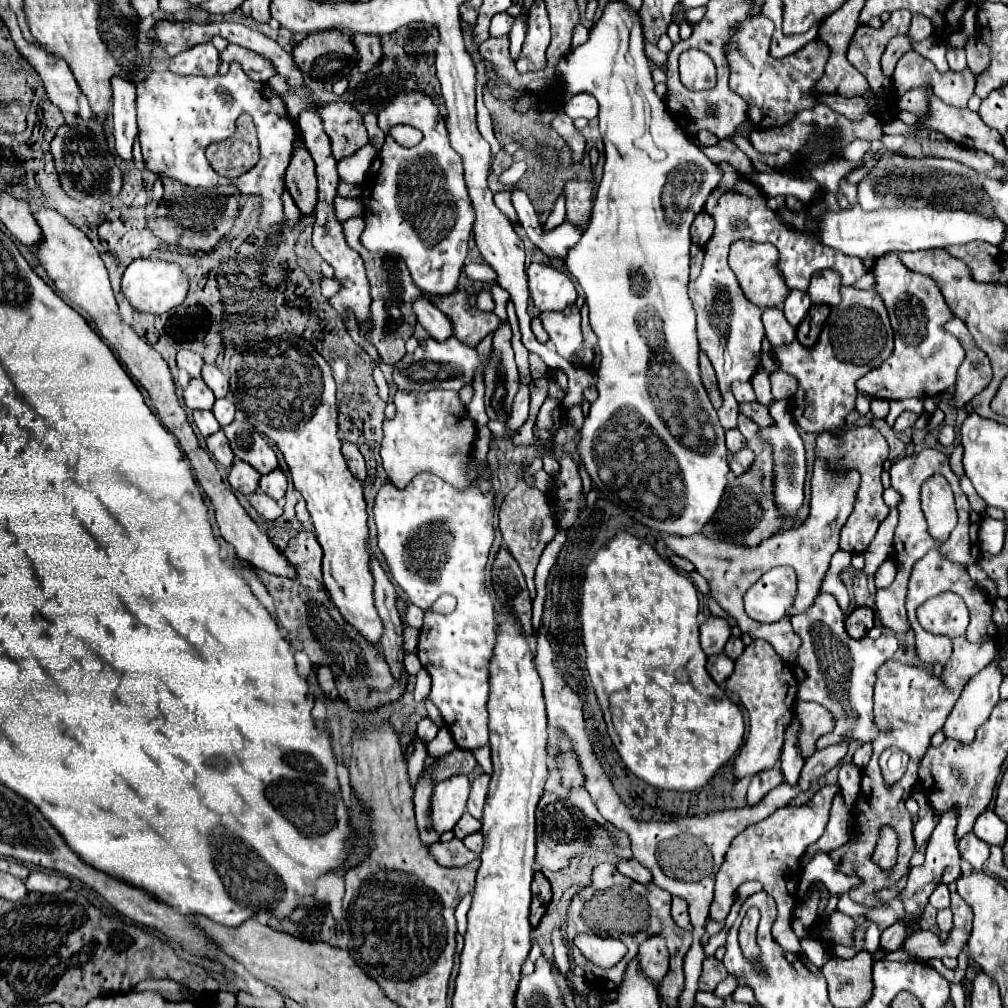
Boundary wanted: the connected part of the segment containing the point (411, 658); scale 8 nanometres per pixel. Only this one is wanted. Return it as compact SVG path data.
M408 653L405 655L405 667L407 667L407 673L409 673L411 678L417 675L422 665L416 653Z

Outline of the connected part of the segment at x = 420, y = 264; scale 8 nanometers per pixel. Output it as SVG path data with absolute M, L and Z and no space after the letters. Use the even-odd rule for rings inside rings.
M421 91L395 95L389 101L389 105L379 111L379 127L381 131L385 131L385 145L377 153L363 181L361 203L363 203L363 217L367 225L361 235L361 243L369 251L397 253L407 263L413 283L421 291L431 295L449 295L457 287L463 261L467 255L467 241L471 235L471 227L475 223L475 211L471 211L471 201L467 199L467 185L463 183L463 163L459 159L459 153L455 153L455 149L451 149L449 145L447 127L443 123L439 109L431 101L431 97ZM395 125L411 125L421 129L423 141L409 149L401 147L389 135L391 127Z

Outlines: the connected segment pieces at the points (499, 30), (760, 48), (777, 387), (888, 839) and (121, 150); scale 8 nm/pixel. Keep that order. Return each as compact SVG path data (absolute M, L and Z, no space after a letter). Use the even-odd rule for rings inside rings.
M497 13L497 15L491 19L491 29L489 29L489 33L495 35L495 37L509 35L511 25L513 25L513 17L511 17L511 15L507 15L507 13Z
M755 15L739 23L737 33L731 37L731 41L725 45L725 57L731 67L731 79L729 87L741 95L749 103L749 115L757 113L757 125L785 125L791 121L799 111L811 109L817 103L827 103L837 113L849 117L849 119L861 119L865 113L871 113L871 107L861 97L843 97L843 95L823 95L819 99L811 97L813 85L821 79L825 63L829 59L829 47L821 39L815 39L807 43L807 47L795 51L793 55L787 55L783 59L773 59L769 55L769 43L771 43L771 19Z
M781 369L773 371L769 375L769 381L771 381L771 391L773 391L775 399L789 399L797 391L797 379L793 375L787 375Z
M885 825L879 831L879 839L877 839L877 845L875 845L875 851L871 857L877 863L877 867L891 873L891 869L897 863L897 845L899 845L899 835L895 833L893 827Z
M123 77L111 79L113 87L113 137L115 151L123 161L133 159L133 143L137 137L137 121L135 121L135 85Z

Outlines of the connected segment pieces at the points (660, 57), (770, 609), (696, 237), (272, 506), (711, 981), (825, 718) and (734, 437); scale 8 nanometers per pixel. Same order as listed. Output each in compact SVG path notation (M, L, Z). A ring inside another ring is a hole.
M646 39L644 40L645 54L647 58L653 62L654 67L660 68L665 60L667 60L667 54L660 51L656 45L651 44Z
M775 567L745 593L745 611L753 619L777 621L793 605L797 577L791 567Z
M701 211L693 225L691 225L691 241L699 247L703 247L709 239L711 239L711 233L713 233L713 227L715 227L715 221L711 219L711 215L707 215L705 211Z
M259 491L249 495L249 501L257 509L257 513L261 513L267 521L275 521L275 519L279 519L283 515L283 507L275 499L271 499L271 497L267 497L267 495L259 493Z
M707 957L703 961L703 973L699 977L699 991L715 991L719 981L727 977L725 965L715 965L715 963L717 963L715 957Z
M797 701L795 717L801 725L797 745L801 749L803 759L809 759L815 753L815 741L835 727L835 719L819 703L807 703L807 701Z
M737 429L727 431L727 449L729 449L729 453L741 451L741 449L745 449L745 447L747 447L747 443L745 443L743 435L741 435Z

